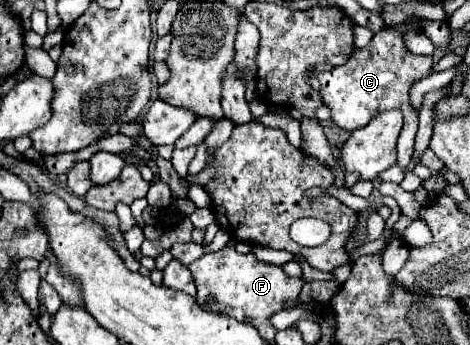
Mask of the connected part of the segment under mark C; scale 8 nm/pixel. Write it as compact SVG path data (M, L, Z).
M394 28L378 30L370 44L358 48L350 62L342 68L332 68L324 72L320 82L320 98L324 106L330 108L332 122L344 130L356 130L366 126L378 112L398 108L404 114L404 128L398 138L398 164L402 168L408 166L414 152L414 136L418 130L418 114L410 106L410 88L414 82L432 74L432 56L418 56L406 50L404 32Z

